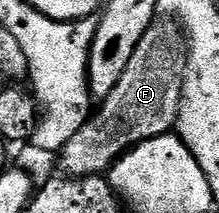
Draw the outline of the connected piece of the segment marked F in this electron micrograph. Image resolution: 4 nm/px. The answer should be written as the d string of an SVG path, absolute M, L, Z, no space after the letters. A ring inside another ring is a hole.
M174 18L155 19L140 38L136 54L128 61L128 70L104 98L102 109L63 146L60 159L67 177L85 178L109 173L123 155L157 136L167 135L178 123L178 111L190 61L188 37L183 25Z

